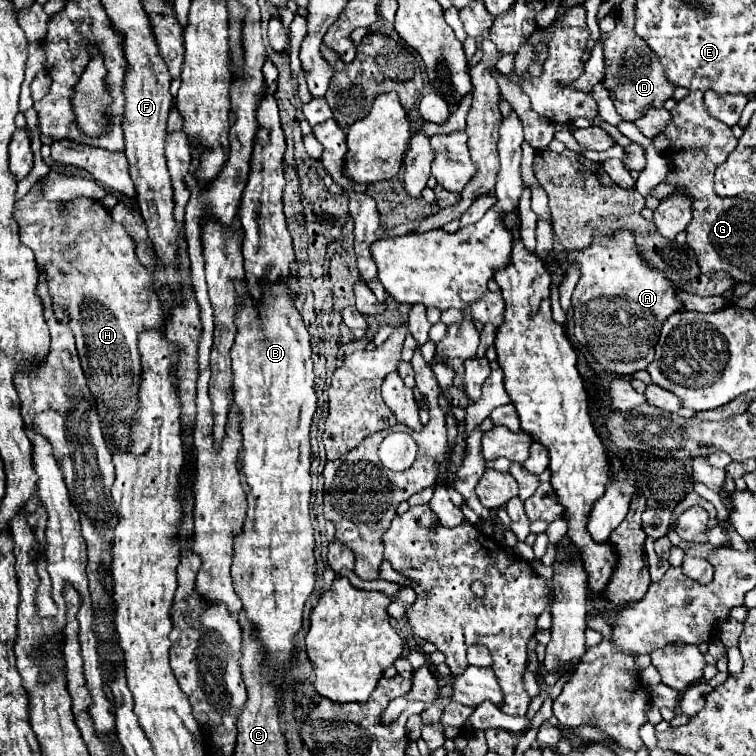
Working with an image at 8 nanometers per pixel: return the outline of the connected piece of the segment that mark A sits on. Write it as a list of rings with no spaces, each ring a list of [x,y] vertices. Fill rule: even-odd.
[[[628,228],[614,230],[612,236],[596,230],[590,248],[580,252],[570,252],[568,260],[580,264],[580,280],[572,294],[572,310],[574,310],[574,338],[582,346],[590,350],[596,362],[614,374],[630,376],[636,370],[644,370],[654,360],[654,346],[658,342],[658,328],[672,314],[682,310],[682,302],[678,300],[678,288],[666,280],[664,272],[650,268],[650,264],[636,250],[634,234]]]

